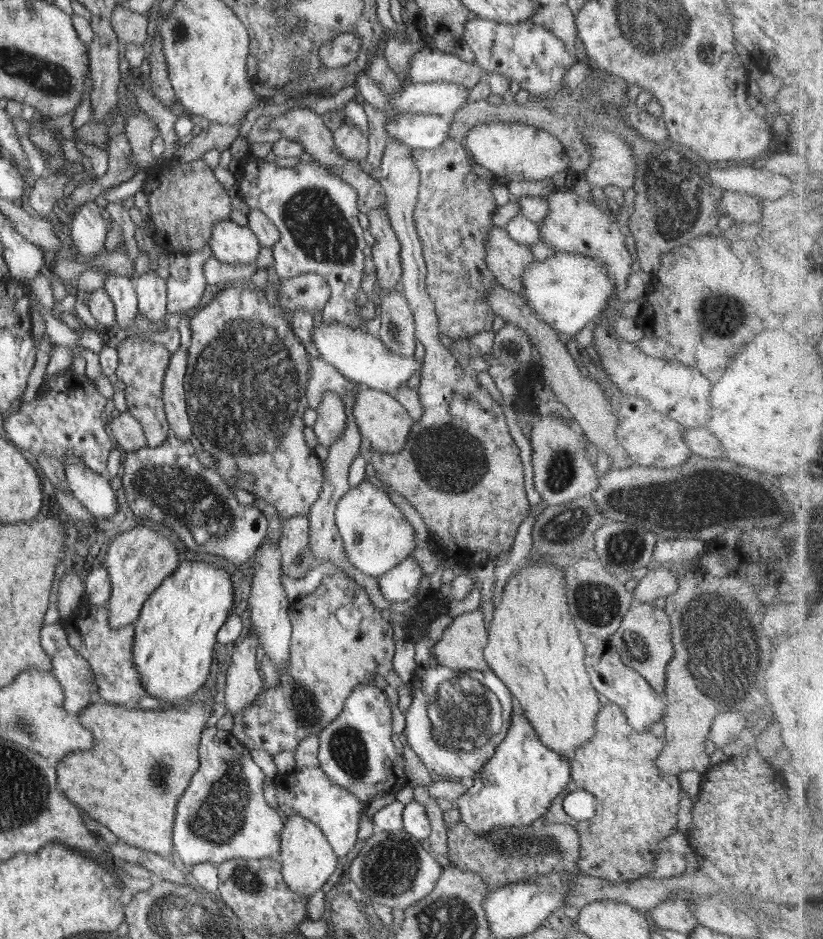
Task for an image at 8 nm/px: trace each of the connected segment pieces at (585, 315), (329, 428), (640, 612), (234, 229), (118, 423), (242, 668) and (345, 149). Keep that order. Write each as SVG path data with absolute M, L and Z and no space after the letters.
M554 253L542 261L534 261L523 272L522 298L526 308L534 310L539 319L546 321L564 337L578 334L588 322L596 319L613 296L613 282L602 261L566 253Z
M324 391L316 408L317 419L313 425L320 446L330 446L336 442L347 427L347 412L341 395Z
M635 602L627 610L618 630L609 641L610 646L616 648L624 664L639 672L662 696L667 681L666 667L674 653L674 646L670 642L671 625L664 609L655 607L652 602L644 604Z
M232 220L218 221L211 230L212 255L228 264L256 263L260 245L249 226L241 226Z
M116 413L109 425L120 450L128 453L147 446L142 425L128 413Z
M252 633L233 650L232 664L227 669L225 688L225 703L231 716L248 708L261 693L264 682L256 669L258 644L260 644L258 634Z
M342 124L334 130L333 139L342 157L365 163L369 151L369 137L364 136L354 124Z

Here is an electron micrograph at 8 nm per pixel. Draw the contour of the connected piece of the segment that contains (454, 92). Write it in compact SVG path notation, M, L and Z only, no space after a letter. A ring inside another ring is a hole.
M404 81L404 86L394 93L394 95L388 95L390 102L388 106L390 108L397 108L399 112L413 112L420 113L422 115L454 115L455 112L468 104L469 90L458 86L458 84L450 84L450 82L432 82L432 83L407 83Z

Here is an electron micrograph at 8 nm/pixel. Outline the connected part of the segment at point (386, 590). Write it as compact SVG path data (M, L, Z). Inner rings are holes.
M413 557L394 566L380 578L380 590L391 603L397 602L414 602L423 572L418 564L418 560Z

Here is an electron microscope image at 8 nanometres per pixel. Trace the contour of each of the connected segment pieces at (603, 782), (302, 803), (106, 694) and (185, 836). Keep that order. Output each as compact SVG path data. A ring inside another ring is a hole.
M614 703L600 708L595 718L594 736L585 745L575 750L574 759L570 760L570 782L552 801L548 810L541 816L543 824L566 823L574 827L580 835L579 860L577 865L593 877L606 880L638 880L648 877L655 867L658 856L657 844L666 836L677 831L678 803L680 802L680 781L678 775L661 772L655 762L666 742L663 737L656 737L648 729L634 730L628 723L624 711ZM576 790L590 792L596 799L595 815L585 821L579 821L566 814L564 799Z
M309 766L279 775L275 783L275 792L280 811L288 817L300 815L311 820L325 834L338 857L346 856L357 843L361 817L366 809L358 797L340 785L334 785L319 767Z
M86 592L75 614L60 620L65 628L70 648L78 651L78 654L89 662L91 671L95 674L99 700L132 707L140 698L147 695L141 674L133 663L134 624L121 626L122 630L110 630L107 606L92 604L87 600Z
M206 727L198 747L199 767L190 785L178 799L173 828L173 848L183 865L211 862L221 865L234 858L263 859L281 852L281 834L285 823L279 811L268 805L263 793L263 770L253 761L251 752L228 731Z

